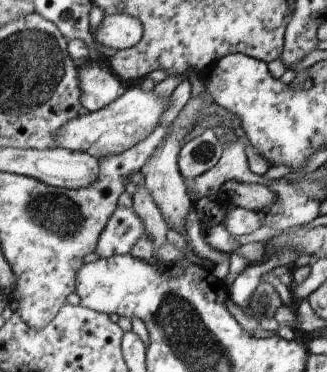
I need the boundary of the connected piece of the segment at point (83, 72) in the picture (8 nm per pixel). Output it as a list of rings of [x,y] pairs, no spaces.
[[[95,61],[85,66],[77,65],[81,78],[81,104],[93,112],[101,110],[127,92],[127,85],[116,78],[108,66]]]

